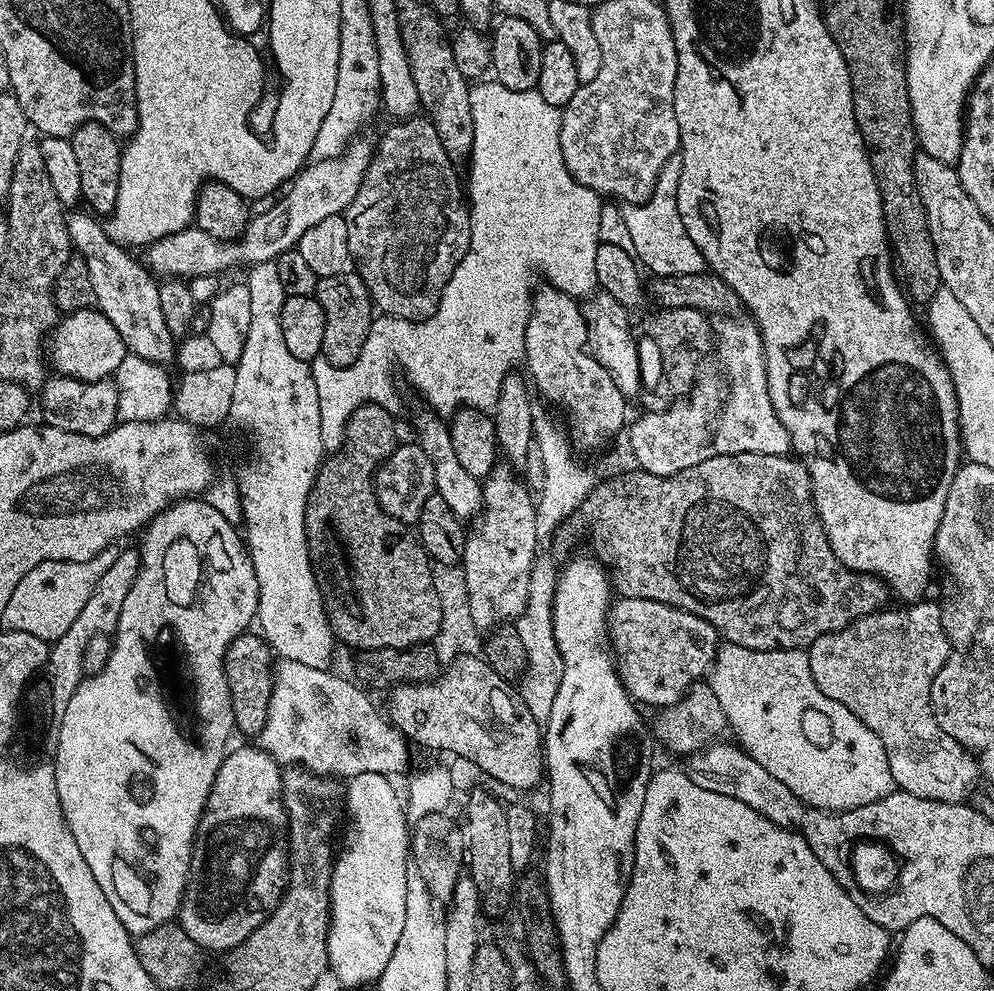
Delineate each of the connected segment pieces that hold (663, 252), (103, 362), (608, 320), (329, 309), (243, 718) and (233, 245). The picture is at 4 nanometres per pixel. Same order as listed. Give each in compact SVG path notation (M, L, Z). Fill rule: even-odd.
M679 155L670 157L658 174L652 197L642 204L630 204L623 209L624 228L628 231L629 242L632 243L631 251L644 268L646 266L652 271L653 277L698 274L706 268L698 246L690 242L690 234L686 234L686 226L682 226L682 218L678 214L676 191L681 170Z
M91 308L82 311L67 313L57 321L56 327L50 334L48 342L48 358L55 366L53 368L59 375L72 376L80 381L100 381L109 379L115 375L120 362L124 359L128 349L118 330L114 329L114 324L99 309Z
M597 290L587 297L582 304L583 314L585 318L586 330L589 334L589 348L592 351L594 358L598 360L606 368L610 377L614 380L614 385L618 386L625 398L639 397L642 389L640 386L640 354L642 351L641 345L636 345L638 341L637 333L634 331L634 320L630 317L629 309L625 308L618 302L618 299L610 294Z
M345 270L319 277L314 295L322 306L322 314L326 314L326 330L322 334L320 356L335 368L350 366L358 354L362 354L362 346L366 346L366 338L374 319L374 305L366 282L362 282L359 272Z
M249 630L244 632L230 646L224 655L226 686L230 692L230 706L234 710L235 731L244 736L259 737L262 726L266 726L266 714L272 693L272 666L274 653L263 635Z
M353 139L352 143L335 160L316 160L315 162L305 164L296 173L291 183L287 185L286 191L283 193L285 196L277 204L270 205L265 212L260 212L257 216L255 213L249 219L244 233L236 240L210 238L210 234L206 234L206 230L189 226L178 230L174 234L166 234L166 238L156 240L153 244L147 245L146 253L148 252L148 260L146 259L146 267L148 271L160 278L216 276L219 272L226 271L227 268L238 267L239 264L251 266L253 264L261 264L262 262L270 262L271 260L278 259L283 252L293 251L299 245L302 234L306 234L306 230L310 230L310 226L315 226L317 222L322 222L322 218L343 214L350 206L350 202L354 202L354 194L358 194L358 186L362 184L362 178L370 166L374 151L373 141L360 139Z

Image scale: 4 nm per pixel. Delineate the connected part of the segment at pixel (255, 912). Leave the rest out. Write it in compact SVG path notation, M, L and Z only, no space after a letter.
M259 746L235 748L233 747L225 755L222 766L214 778L214 786L210 790L210 798L206 802L204 812L200 816L200 821L196 827L196 837L192 843L192 871L188 884L184 888L184 897L180 903L180 911L178 913L180 927L186 930L186 934L190 934L190 938L197 946L207 950L209 953L220 952L219 954L224 954L230 948L237 948L242 942L246 942L246 938L250 938L250 934L254 934L254 930L258 930L258 926L262 926L264 919L267 916L271 916L272 911L278 906L280 896L285 890L289 872L288 815L284 809L284 793L280 790L281 765L277 764L274 757L266 754Z

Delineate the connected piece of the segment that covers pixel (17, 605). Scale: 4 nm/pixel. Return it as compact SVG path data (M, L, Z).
M115 547L104 548L86 562L55 560L34 566L34 570L30 570L30 574L26 574L26 578L22 578L22 582L18 582L18 586L14 586L14 594L10 594L10 602L6 602L6 610L2 613L3 627L10 632L34 634L38 638L54 642L59 636L66 634L66 630L70 630L70 626L74 626L74 618L78 618L82 606L86 606L98 578L102 578L102 574L106 574L106 569L114 562L116 553Z

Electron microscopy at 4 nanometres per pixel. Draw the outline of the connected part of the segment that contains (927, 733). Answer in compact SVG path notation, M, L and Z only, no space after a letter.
M924 598L900 607L904 608L874 611L850 621L837 632L822 634L822 638L806 649L810 674L814 674L814 682L826 698L842 702L850 714L866 722L866 726L878 734L886 750L886 762L890 762L890 774L899 791L927 800L958 804L967 797L964 795L971 790L972 783L978 780L978 765L976 757L959 742L951 740L932 717L932 683L938 670L942 670L948 661L949 653L946 632L942 630L940 604L931 604L928 598Z

